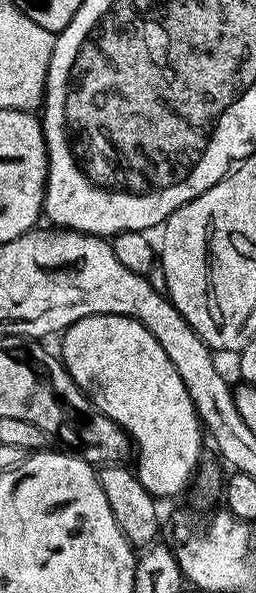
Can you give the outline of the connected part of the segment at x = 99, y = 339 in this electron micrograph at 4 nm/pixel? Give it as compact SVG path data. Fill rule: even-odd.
M90 316L70 324L61 339L61 359L73 382L77 382L83 394L90 398L94 408L113 418L113 422L117 422L131 437L137 460L139 456L137 475L141 486L156 498L186 493L204 455L205 432L189 398L189 390L181 382L181 374L177 374L173 362L169 362L169 354L161 350L157 338L128 316Z

